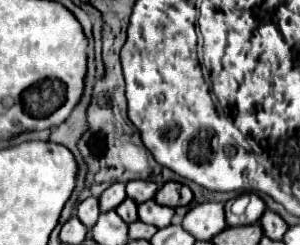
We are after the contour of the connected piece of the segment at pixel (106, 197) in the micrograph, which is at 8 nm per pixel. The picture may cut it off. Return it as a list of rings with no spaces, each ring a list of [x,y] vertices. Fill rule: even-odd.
[[[113,183],[113,185],[109,185],[109,187],[101,193],[101,197],[99,197],[101,211],[105,213],[105,211],[115,209],[125,197],[127,197],[127,195],[125,195],[125,185],[123,185],[123,183]]]

